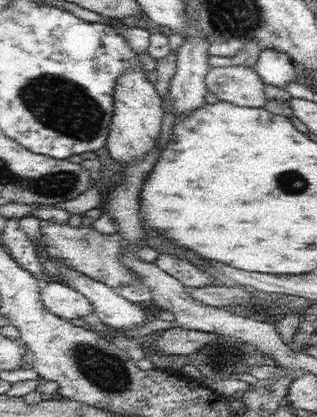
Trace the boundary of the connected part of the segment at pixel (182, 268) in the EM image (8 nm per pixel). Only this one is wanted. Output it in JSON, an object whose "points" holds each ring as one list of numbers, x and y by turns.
{"points":[[160,253,155,263,169,275,176,277,187,289,209,286,213,275,203,273,185,259,179,259,169,253]]}

